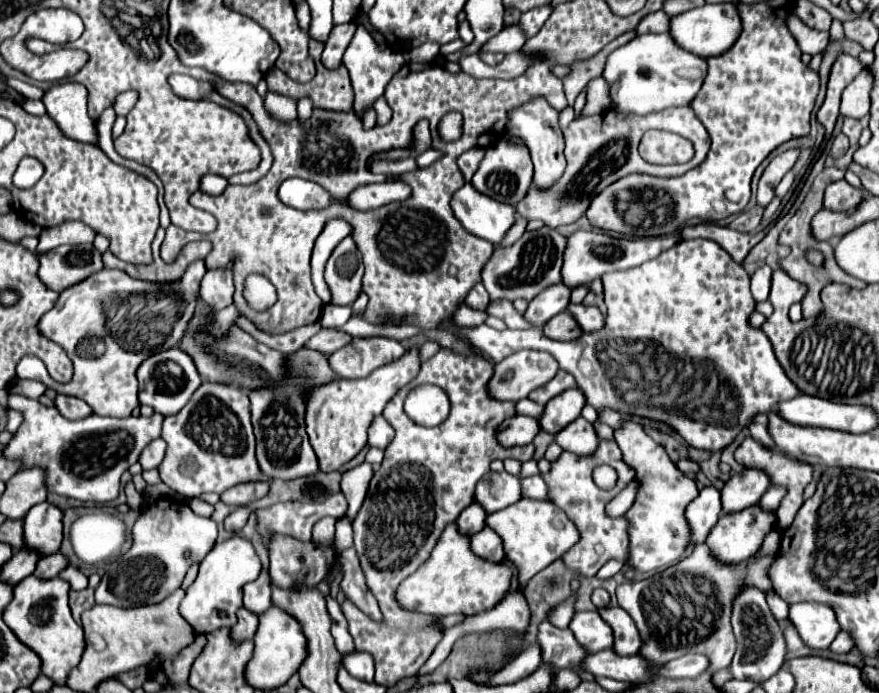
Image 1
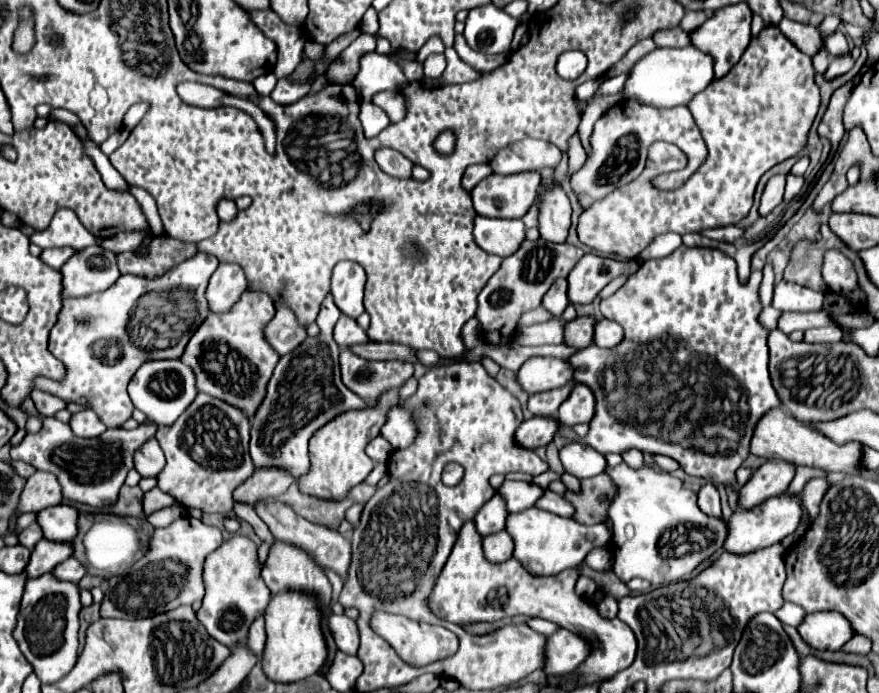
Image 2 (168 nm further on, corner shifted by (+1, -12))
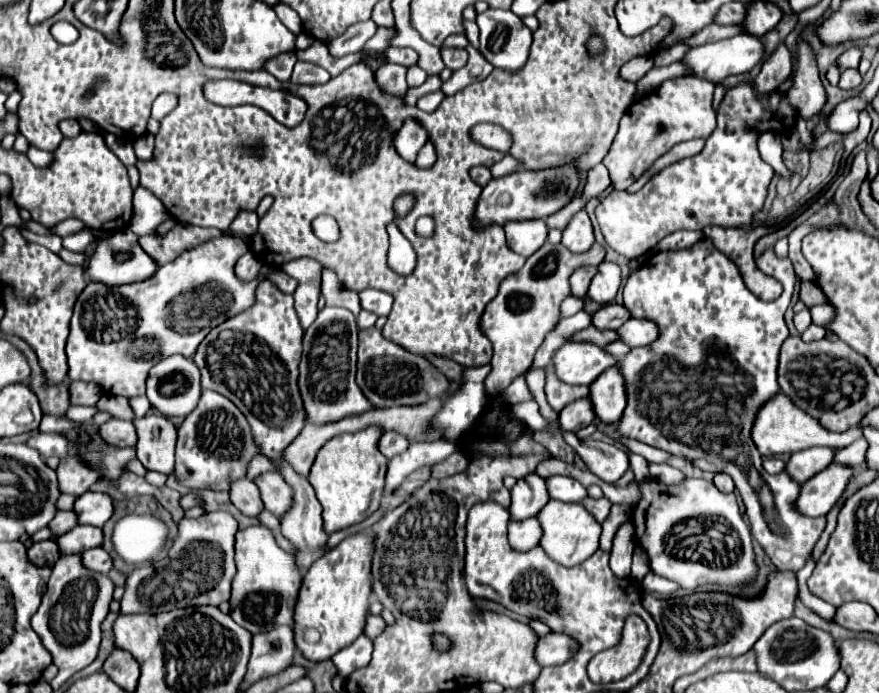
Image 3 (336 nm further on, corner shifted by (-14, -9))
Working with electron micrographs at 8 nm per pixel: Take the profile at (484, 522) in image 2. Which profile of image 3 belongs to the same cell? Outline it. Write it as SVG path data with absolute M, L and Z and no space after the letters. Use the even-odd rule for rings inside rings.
M536 473L518 479L518 483L512 487L510 493L512 493L512 503L508 511L514 521L534 517L550 499L546 493L544 479L538 477Z

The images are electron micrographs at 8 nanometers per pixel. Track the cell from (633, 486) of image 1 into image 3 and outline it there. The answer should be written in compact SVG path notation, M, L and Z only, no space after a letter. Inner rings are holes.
M548 501L544 509L536 515L542 527L540 547L546 551L550 559L564 567L574 567L592 557L598 551L598 539L602 533L602 525L580 505L580 503L562 503L562 501Z

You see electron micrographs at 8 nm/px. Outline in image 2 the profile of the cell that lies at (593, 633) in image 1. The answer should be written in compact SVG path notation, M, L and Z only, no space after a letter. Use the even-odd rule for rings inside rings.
M559 628L555 634L547 638L545 644L545 674L565 674L575 670L589 654L589 644L569 632Z

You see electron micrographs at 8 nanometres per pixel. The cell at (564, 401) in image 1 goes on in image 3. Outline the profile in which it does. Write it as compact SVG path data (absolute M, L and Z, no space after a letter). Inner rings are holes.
M614 367L606 369L590 385L588 397L596 419L604 425L612 425L624 411L624 381L620 381L620 373Z

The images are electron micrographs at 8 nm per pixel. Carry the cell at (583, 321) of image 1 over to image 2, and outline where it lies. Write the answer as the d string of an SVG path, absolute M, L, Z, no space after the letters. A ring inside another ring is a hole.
M599 320L595 326L595 344L599 348L615 348L623 340L623 328L617 322Z

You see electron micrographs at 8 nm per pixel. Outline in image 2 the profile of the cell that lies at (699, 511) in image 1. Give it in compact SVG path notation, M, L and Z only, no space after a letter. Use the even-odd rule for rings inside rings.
M705 484L699 490L699 508L709 516L721 516L721 504L719 504L719 492L713 484Z

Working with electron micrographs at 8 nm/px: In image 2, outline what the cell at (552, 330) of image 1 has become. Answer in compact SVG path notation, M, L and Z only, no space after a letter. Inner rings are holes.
M577 316L575 320L565 324L565 344L575 348L587 348L593 344L593 324L597 320L593 316Z

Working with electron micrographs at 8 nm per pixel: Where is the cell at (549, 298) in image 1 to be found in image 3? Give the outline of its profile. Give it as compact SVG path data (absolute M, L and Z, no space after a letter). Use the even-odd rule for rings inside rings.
M580 267L572 273L570 277L570 289L572 289L572 295L582 299L588 291L588 285L592 281L592 277L596 275L596 267Z

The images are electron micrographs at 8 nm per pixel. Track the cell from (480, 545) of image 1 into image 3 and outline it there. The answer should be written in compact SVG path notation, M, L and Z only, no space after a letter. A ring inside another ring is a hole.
M536 517L524 521L512 521L508 525L508 541L516 551L530 551L540 543L542 529Z

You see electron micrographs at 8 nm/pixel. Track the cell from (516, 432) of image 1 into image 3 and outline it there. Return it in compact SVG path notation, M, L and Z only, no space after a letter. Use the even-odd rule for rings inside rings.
M584 397L580 401L574 401L572 405L566 405L558 413L558 429L578 433L582 427L592 423L592 419L594 419L594 413L592 413L590 401L588 401L588 397Z

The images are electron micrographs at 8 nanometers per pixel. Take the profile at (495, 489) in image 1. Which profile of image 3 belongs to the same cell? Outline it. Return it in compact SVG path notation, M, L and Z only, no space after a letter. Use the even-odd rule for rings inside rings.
M552 475L546 479L548 495L550 499L566 501L566 503L578 503L586 497L586 487L582 487L578 481L562 475Z

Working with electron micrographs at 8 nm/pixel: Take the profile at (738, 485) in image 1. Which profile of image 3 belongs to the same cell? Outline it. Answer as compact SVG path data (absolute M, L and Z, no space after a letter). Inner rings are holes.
M812 447L806 451L792 453L790 461L786 463L786 473L788 477L792 477L792 481L802 485L810 477L826 469L832 463L832 457L834 457L834 451L824 449L824 447Z

